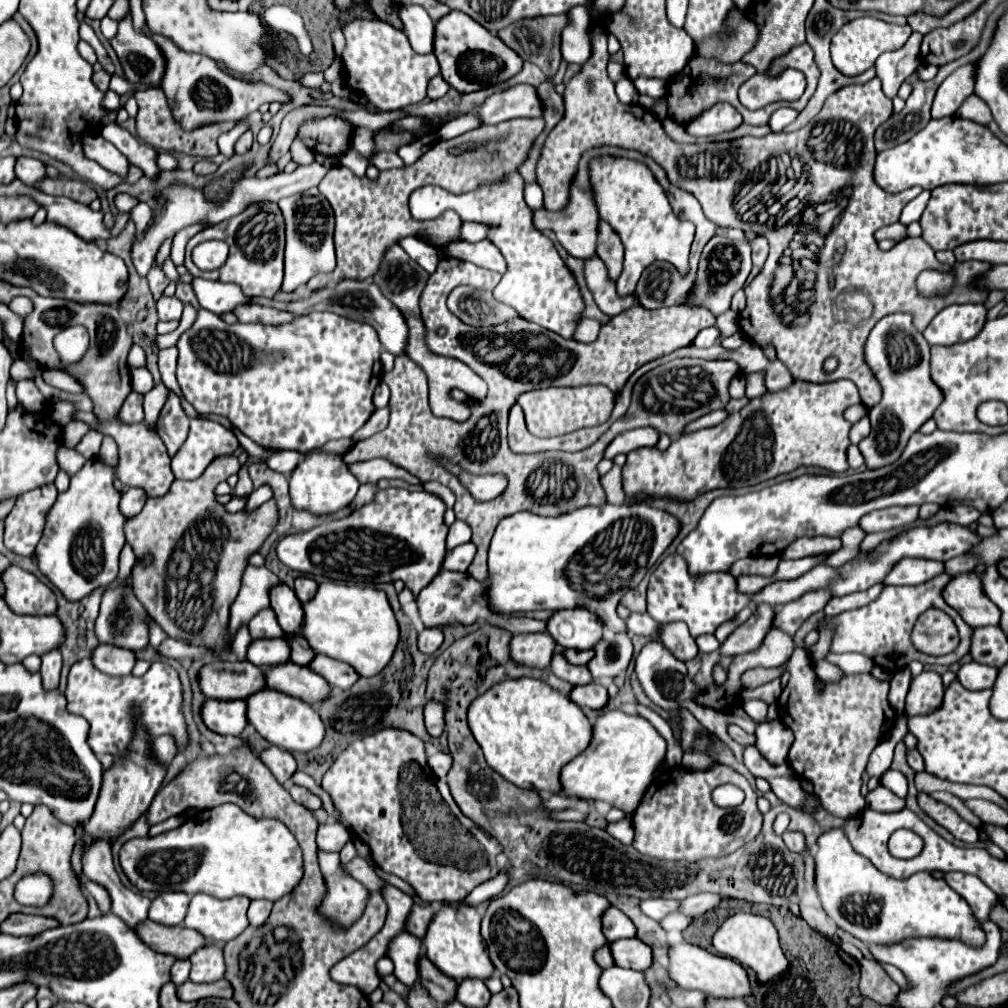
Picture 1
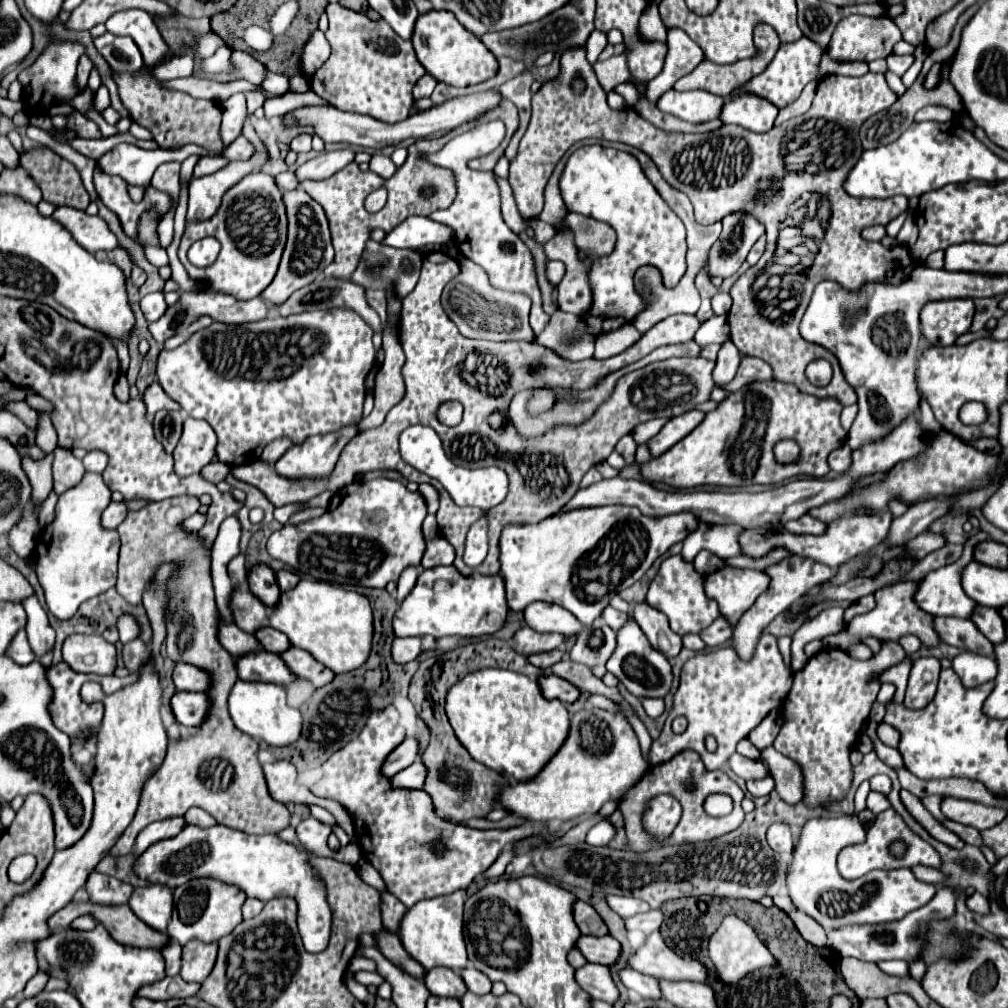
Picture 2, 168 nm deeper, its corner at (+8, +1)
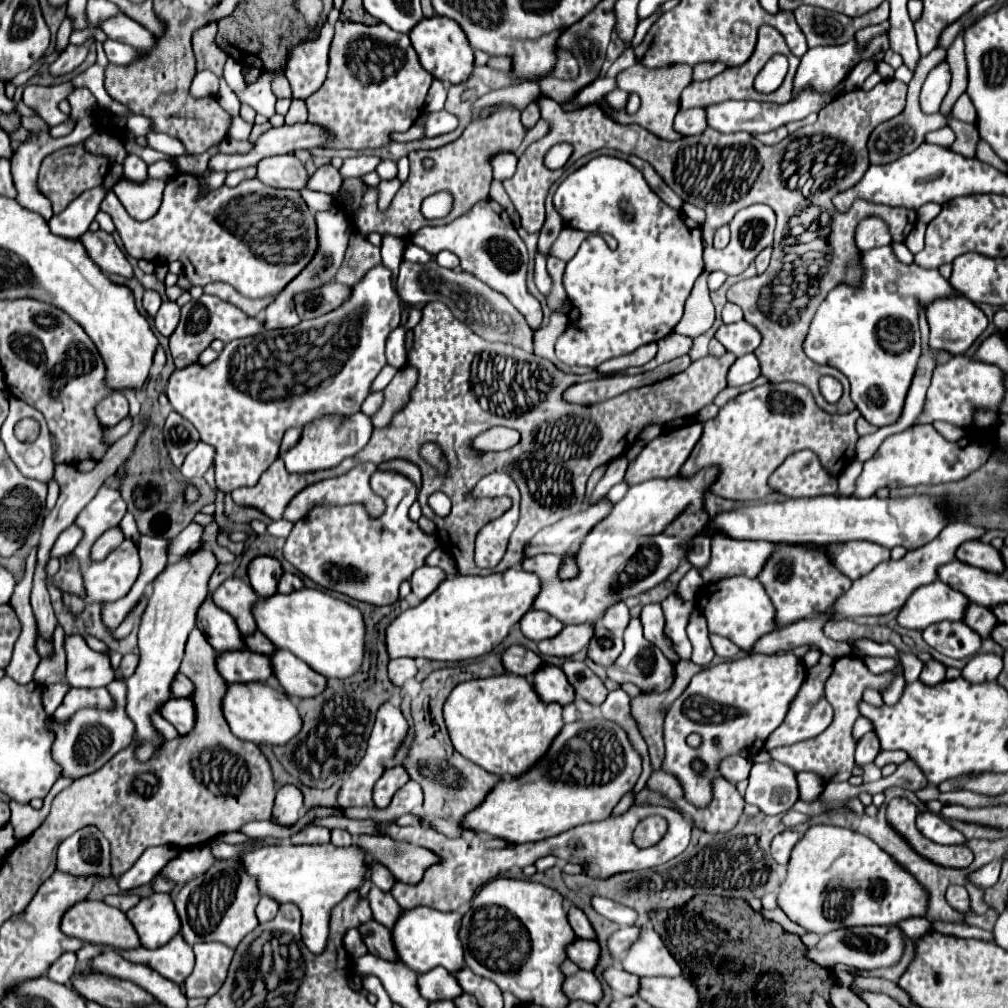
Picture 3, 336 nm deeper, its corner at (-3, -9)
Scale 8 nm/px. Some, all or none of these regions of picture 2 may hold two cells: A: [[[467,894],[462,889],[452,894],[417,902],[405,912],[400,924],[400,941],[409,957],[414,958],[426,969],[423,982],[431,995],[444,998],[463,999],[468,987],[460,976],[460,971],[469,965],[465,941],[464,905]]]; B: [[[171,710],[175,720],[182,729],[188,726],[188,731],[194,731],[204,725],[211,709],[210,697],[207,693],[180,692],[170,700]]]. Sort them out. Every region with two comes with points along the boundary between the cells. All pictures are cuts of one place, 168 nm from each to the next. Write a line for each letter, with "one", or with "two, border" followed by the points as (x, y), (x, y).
A: two, border (426, 970), (442, 966), (459, 973)
B: one

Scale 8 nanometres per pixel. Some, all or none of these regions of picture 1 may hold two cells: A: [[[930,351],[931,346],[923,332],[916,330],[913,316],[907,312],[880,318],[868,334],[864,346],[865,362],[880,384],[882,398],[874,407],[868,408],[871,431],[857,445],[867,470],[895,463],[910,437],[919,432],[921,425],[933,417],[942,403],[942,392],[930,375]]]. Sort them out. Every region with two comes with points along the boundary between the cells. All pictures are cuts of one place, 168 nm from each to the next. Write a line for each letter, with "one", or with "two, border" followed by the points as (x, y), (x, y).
A: one

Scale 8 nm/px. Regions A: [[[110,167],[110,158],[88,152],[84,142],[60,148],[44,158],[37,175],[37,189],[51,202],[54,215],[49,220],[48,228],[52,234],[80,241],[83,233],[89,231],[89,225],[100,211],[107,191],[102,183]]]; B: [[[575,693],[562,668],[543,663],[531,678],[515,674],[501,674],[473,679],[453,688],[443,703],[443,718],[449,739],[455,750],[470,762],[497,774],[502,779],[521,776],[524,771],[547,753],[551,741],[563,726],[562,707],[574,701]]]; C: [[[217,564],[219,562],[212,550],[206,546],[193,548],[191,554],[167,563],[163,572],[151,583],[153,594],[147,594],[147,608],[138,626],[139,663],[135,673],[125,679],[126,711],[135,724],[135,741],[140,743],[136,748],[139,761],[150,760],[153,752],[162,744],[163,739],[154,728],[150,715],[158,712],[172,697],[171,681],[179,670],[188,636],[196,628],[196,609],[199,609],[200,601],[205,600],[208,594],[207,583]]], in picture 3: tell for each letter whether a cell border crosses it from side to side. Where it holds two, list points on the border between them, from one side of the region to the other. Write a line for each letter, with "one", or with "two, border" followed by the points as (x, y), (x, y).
A: two, border (101, 185), (85, 189), (70, 204), (54, 215)
B: two, border (531, 678), (532, 688), (544, 701), (555, 701), (562, 706)
C: one

